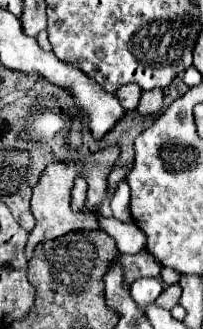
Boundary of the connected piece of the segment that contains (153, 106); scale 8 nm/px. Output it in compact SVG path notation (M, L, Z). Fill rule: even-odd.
M151 89L151 91L143 91L143 99L137 107L137 113L147 117L147 115L157 115L165 109L163 105L163 91L161 89Z

